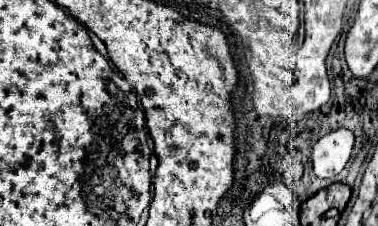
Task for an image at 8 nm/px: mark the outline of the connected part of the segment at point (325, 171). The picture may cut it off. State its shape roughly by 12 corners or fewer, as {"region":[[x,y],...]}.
{"region":[[347,128],[319,138],[311,154],[319,178],[349,162],[355,136]]}

